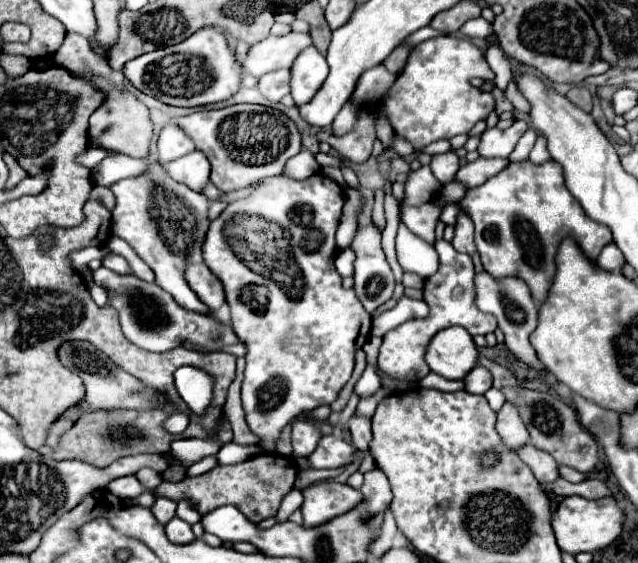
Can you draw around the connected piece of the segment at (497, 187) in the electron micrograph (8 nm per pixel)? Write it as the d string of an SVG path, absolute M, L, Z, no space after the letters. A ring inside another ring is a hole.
M530 160L510 162L510 166L506 166L500 174L496 174L496 178L490 178L482 186L470 188L466 196L460 200L460 208L472 218L476 226L476 248L486 272L492 274L496 280L502 280L508 276L522 278L528 284L532 298L540 304L546 302L548 298L548 290L556 274L554 258L564 238L572 238L590 262L596 262L602 248L612 242L612 232L606 226L592 222L584 214L580 202L568 192L564 184L564 170L558 162L546 162L540 166L532 164Z

